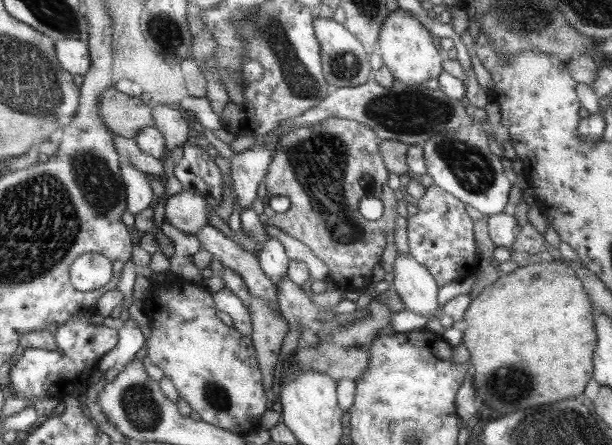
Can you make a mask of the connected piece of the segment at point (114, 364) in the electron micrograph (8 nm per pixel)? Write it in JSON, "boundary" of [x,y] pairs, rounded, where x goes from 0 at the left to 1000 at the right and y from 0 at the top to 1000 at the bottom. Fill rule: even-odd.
{"boundary":[[[209,715],[203,730],[193,737],[196,764],[163,809],[163,836],[173,836],[180,827],[198,831],[222,804],[222,796],[232,787],[240,762],[235,760],[229,735],[217,715]]]}

